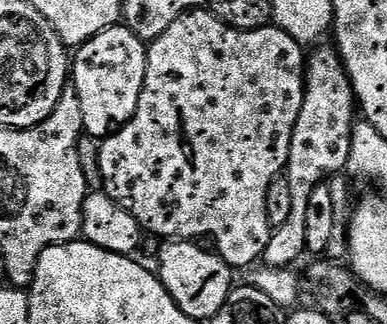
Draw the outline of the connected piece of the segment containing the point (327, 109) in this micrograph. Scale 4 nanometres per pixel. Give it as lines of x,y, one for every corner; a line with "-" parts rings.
318,46
309,53
306,61
306,93
300,106
300,118
292,134
292,150
288,150
288,162
284,178
292,190
292,211
288,221
273,231
265,248
263,263
269,268
287,268
306,252
305,217
312,190
345,169
352,150
352,138
356,123
356,97
350,75
342,64
337,47

